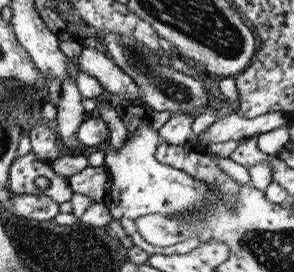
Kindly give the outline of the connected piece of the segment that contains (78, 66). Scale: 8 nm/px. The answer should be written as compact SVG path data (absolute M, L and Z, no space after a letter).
M85 47L75 60L66 65L66 73L70 79L75 80L78 71L94 77L100 86L110 93L108 101L113 107L124 99L131 101L140 97L140 91L131 77L96 49Z

